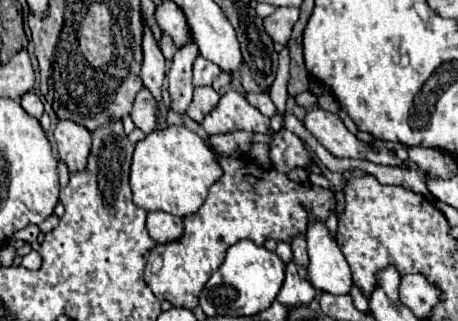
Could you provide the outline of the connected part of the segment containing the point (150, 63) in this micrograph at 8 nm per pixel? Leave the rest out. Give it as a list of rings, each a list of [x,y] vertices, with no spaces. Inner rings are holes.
[[[144,29],[142,49],[144,49],[144,63],[142,63],[140,77],[144,81],[144,87],[156,99],[156,105],[158,105],[156,131],[160,131],[166,127],[166,113],[168,113],[168,107],[164,105],[164,99],[162,99],[162,81],[164,81],[164,73],[166,73],[166,59],[162,57],[162,51],[158,49],[150,29]]]

